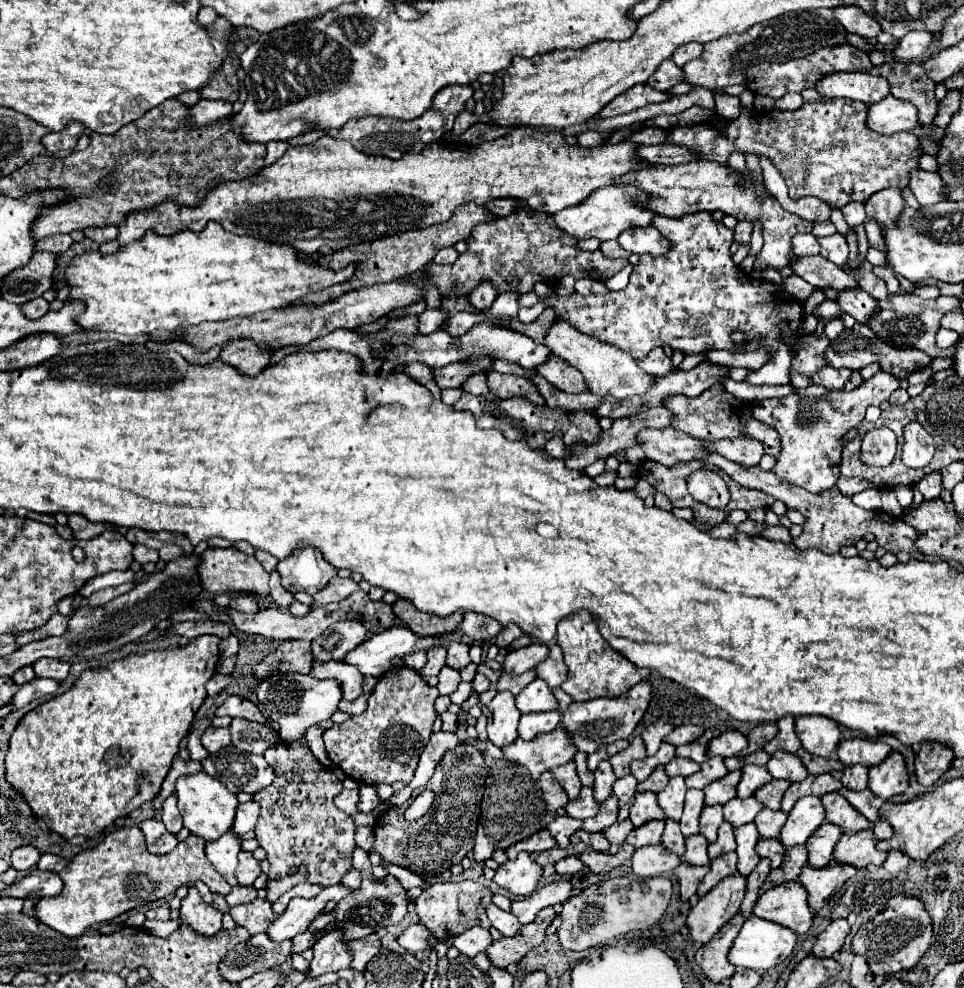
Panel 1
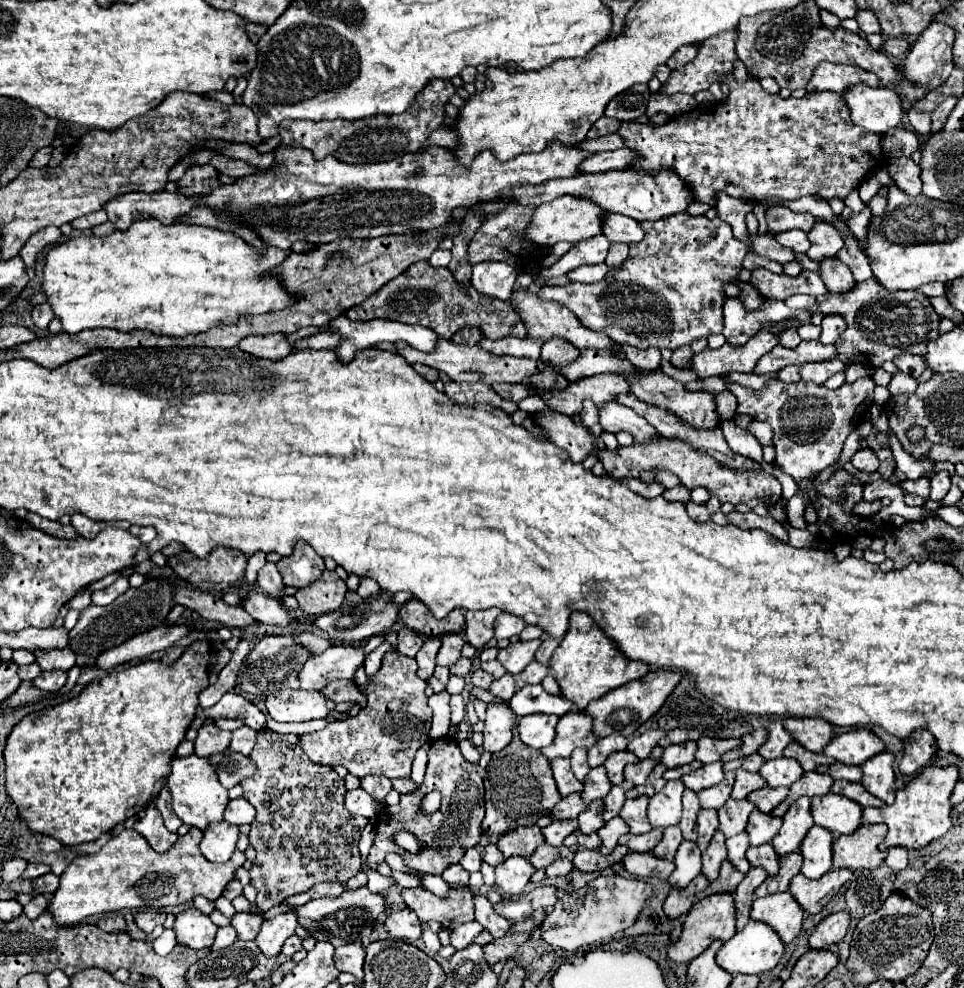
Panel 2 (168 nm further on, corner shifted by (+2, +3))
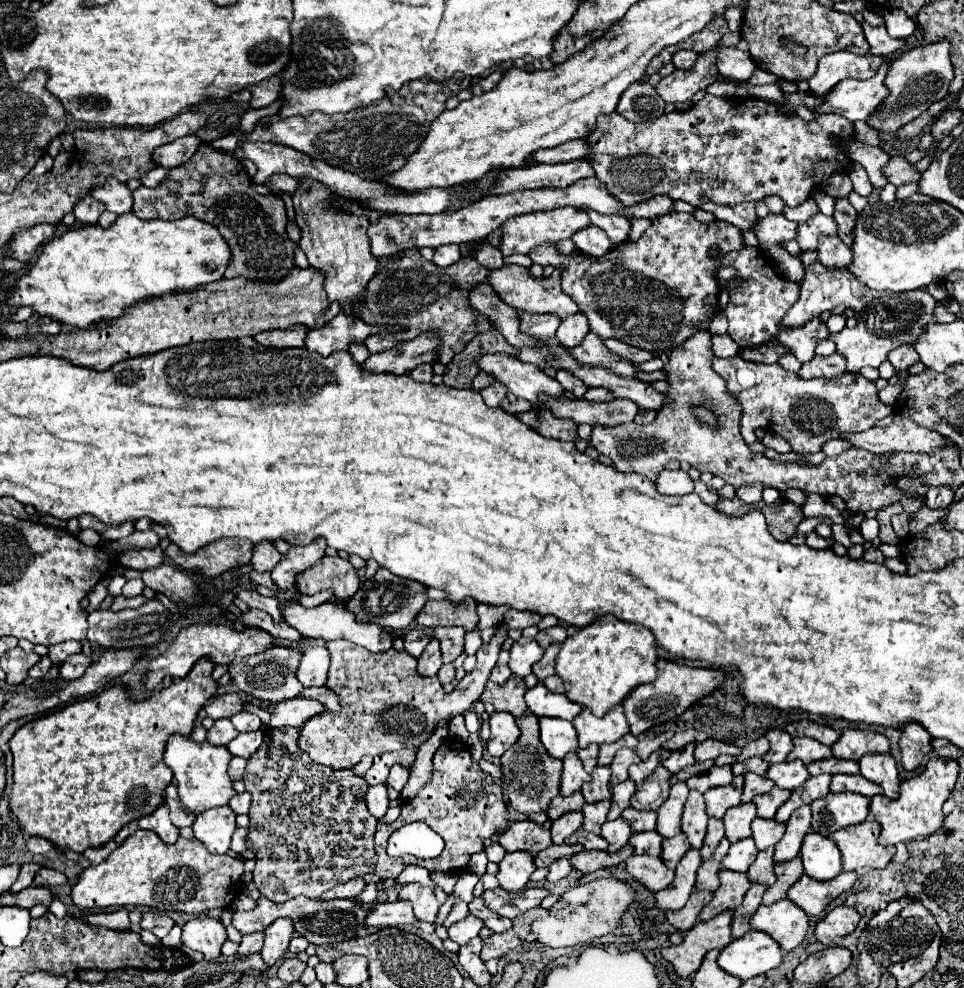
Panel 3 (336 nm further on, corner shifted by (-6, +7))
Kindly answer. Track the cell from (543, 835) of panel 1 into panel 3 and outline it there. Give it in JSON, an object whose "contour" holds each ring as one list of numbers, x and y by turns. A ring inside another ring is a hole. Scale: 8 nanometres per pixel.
{"contour":[[523,820,523,822,513,822,501,836,499,836,499,844,507,850,507,852,529,852,529,854,539,854,541,850,549,848,551,842,551,834,549,834,549,826,551,822,547,820,545,824,535,824,531,820]]}

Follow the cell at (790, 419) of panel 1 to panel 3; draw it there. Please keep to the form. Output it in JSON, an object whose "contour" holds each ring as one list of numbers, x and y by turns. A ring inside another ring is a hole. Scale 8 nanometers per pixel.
{"contour":[[739,354,731,358,715,358,713,370,725,378,727,392,741,406,741,436,747,444,753,442,753,430,763,428,771,434,783,436,795,454,813,456,827,440,863,432,891,414,891,408,879,402,875,382,851,372,831,380,805,380,787,372,779,364,755,364,741,360]]}

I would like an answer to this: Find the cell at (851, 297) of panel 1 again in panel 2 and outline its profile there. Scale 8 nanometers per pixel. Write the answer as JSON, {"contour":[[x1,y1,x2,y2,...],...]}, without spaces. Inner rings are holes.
{"contour":[[837,256,819,262,819,276,825,282,829,292,843,294,855,286,853,274,849,272,849,268,845,268,845,264,841,264,841,260,837,260]]}

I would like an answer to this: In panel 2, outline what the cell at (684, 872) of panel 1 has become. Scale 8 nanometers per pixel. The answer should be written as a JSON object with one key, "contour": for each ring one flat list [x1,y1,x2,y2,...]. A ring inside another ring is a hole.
{"contour":[[699,874,685,890,673,888,671,894,667,896,665,904,663,904,665,914,667,914,669,918,673,918,673,920,675,920,675,918,681,918,683,914,687,914,687,912,693,908,693,904,695,904,695,894,701,892,701,890,705,890,707,886,709,886,707,878]]}

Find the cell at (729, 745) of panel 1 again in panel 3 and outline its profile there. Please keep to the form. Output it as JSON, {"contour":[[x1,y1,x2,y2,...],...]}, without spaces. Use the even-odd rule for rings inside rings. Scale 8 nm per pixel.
{"contour":[[707,738,699,744,695,744,695,760,715,760,719,754,733,754,737,756,741,752,741,748,727,744,723,740,715,740,715,738]]}

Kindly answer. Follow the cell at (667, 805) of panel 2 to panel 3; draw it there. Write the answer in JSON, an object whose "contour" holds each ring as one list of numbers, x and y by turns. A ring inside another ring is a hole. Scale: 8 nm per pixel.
{"contour":[[677,782,671,786,669,798,657,810,657,832,663,838,675,836,681,832,681,814,687,800,689,788,685,782]]}

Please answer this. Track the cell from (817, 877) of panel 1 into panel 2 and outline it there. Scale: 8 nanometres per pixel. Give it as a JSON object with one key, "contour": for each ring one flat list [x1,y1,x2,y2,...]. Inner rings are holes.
{"contour":[[829,870,819,880,809,880,803,874,791,880,789,892,799,902,799,906,811,914,817,914,823,910,823,906,841,890,841,886,851,880,851,870]]}

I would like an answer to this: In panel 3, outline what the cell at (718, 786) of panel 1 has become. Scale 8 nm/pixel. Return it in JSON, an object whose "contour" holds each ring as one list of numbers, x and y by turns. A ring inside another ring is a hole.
{"contour":[[735,776,731,784,717,786,705,792,707,802,707,814,715,818,723,818,723,814,731,808,741,804,741,792,743,792,743,776]]}

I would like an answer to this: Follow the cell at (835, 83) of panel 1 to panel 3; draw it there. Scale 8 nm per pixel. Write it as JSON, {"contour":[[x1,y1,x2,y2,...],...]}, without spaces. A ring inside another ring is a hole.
{"contour":[[833,52,819,60,819,68,807,84,813,94,827,96,845,78,867,80,875,76,881,64,883,64,881,56,873,54,857,56,851,52]]}

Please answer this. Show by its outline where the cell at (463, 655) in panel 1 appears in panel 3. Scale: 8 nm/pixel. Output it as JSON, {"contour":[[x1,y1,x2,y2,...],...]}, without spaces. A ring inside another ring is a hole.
{"contour":[[435,628,433,636,441,642,443,662,453,662,463,652,463,628]]}

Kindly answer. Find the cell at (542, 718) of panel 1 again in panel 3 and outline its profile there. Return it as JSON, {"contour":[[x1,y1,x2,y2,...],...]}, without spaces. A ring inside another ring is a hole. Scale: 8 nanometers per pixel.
{"contour":[[543,716,539,718,539,728,541,728,541,742,549,752,549,756,563,758,567,752,577,748,577,732,569,720]]}

